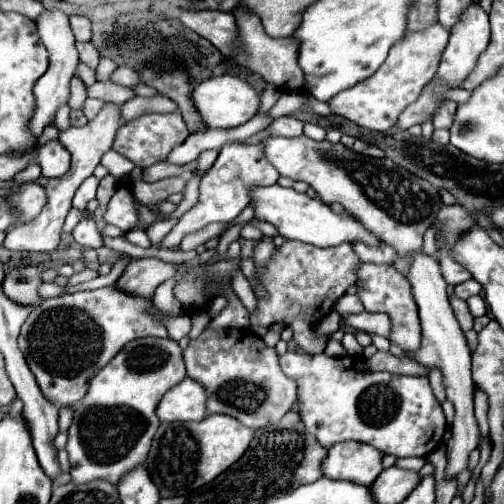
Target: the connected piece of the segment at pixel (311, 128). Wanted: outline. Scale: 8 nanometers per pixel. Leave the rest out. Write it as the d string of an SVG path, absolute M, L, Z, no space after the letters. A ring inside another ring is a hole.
M311 123L304 124L303 133L315 141L323 141L326 138L326 130Z

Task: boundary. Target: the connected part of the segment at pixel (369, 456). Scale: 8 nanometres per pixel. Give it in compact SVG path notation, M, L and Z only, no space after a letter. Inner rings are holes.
M343 441L329 449L323 461L323 475L329 479L349 479L353 483L371 485L383 471L383 453L367 443Z

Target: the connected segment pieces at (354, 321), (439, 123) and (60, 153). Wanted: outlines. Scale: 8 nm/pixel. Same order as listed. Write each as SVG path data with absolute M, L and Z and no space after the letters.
M359 313L359 315L349 315L343 319L349 327L357 329L357 331L365 331L365 333L377 333L389 339L391 335L391 321L387 319L387 315L383 313Z
M447 101L447 103L435 113L435 117L433 117L435 129L449 129L451 123L453 123L455 109L457 109L457 103L455 103L455 101Z
M49 141L47 145L39 147L37 157L33 155L33 159L43 167L43 175L49 179L63 175L69 167L69 153L59 141Z

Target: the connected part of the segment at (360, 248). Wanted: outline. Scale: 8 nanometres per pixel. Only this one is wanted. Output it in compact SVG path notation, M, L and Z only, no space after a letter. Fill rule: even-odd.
M353 243L353 249L357 257L367 263L393 263L395 261L395 251L387 243L381 243L379 247L367 247L367 243Z

